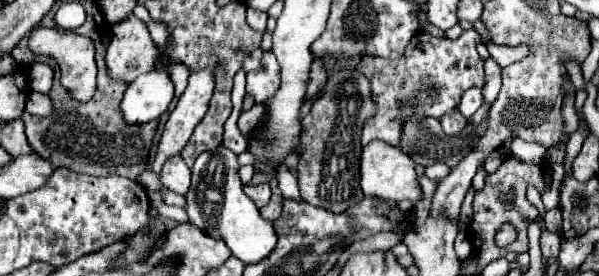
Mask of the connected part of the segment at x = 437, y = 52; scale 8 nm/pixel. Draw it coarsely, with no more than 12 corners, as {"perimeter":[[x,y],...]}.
{"perimeter":[[475,29],[459,39],[415,33],[399,59],[365,55],[377,117],[363,145],[399,147],[413,117],[453,111],[485,85]]}

